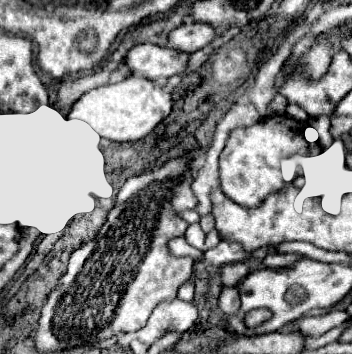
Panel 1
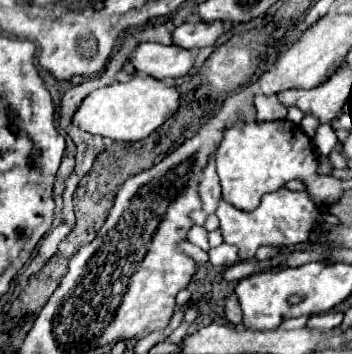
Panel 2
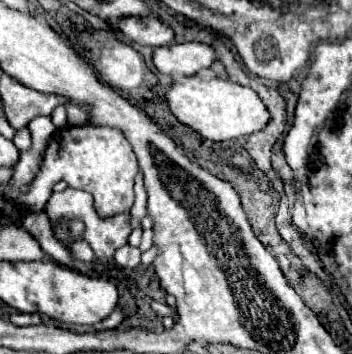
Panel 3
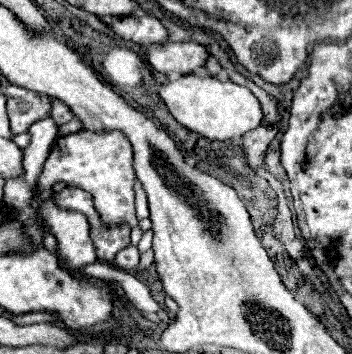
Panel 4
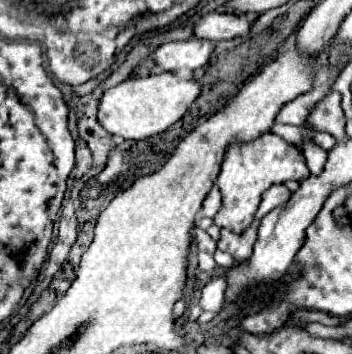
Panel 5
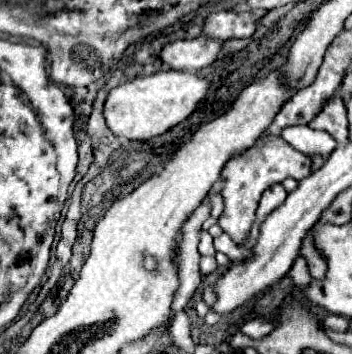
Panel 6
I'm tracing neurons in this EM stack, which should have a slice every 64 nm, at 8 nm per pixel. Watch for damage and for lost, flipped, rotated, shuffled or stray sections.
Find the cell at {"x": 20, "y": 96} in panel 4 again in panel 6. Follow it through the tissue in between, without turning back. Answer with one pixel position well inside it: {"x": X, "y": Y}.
{"x": 333, "y": 119}

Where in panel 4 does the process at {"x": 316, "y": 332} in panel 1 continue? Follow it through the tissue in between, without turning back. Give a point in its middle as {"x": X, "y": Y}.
{"x": 33, "y": 318}

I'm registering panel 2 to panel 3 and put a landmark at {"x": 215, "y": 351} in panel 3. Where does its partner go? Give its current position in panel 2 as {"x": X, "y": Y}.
{"x": 136, "y": 351}

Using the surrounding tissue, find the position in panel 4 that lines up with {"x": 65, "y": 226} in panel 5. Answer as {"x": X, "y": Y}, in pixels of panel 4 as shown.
{"x": 286, "y": 226}

